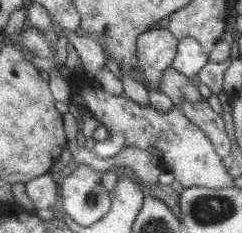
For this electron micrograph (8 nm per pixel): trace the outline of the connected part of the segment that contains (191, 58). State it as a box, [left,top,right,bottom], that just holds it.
[170,38,209,79]

